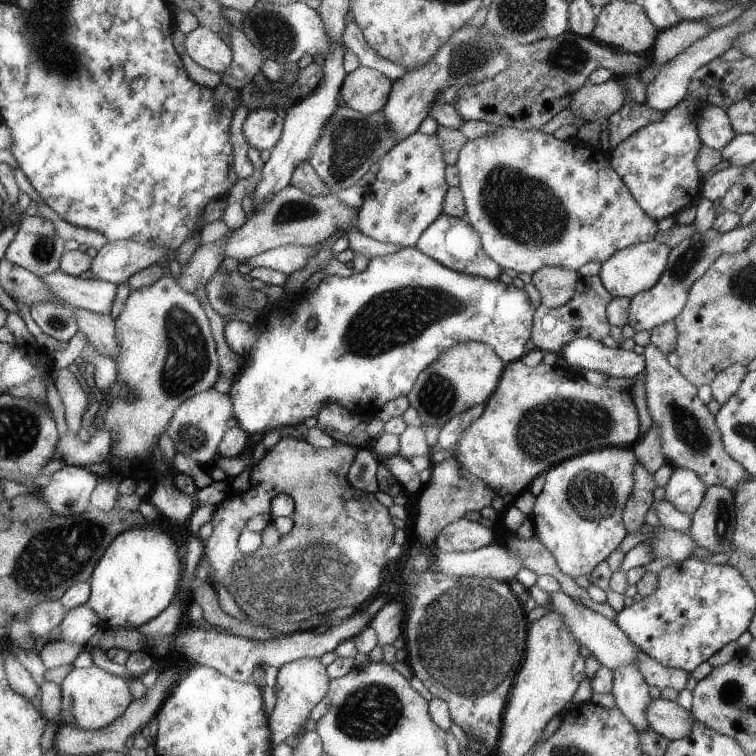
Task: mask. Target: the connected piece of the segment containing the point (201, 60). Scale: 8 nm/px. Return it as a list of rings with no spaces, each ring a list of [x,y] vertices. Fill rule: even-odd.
[[[197,27],[186,35],[186,53],[198,66],[224,74],[233,64],[233,52],[221,36],[206,27]]]

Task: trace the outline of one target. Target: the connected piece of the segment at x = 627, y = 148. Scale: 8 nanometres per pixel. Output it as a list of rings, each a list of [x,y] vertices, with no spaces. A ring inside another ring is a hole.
[[[687,96],[680,104],[666,111],[666,116],[658,122],[643,126],[629,136],[616,148],[610,148],[607,153],[613,169],[617,171],[625,181],[625,185],[634,194],[637,202],[653,217],[659,221],[681,212],[681,209],[697,206],[702,198],[700,182],[703,182],[703,174],[698,170],[697,158],[701,153],[702,145],[700,131],[697,127],[700,110],[710,104],[708,100],[702,102],[695,96]]]

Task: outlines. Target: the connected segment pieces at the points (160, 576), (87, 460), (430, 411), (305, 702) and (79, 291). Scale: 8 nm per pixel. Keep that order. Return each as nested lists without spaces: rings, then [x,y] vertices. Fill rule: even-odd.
[[[154,524],[126,529],[113,538],[112,544],[100,557],[92,576],[87,580],[92,592],[86,605],[96,613],[102,627],[121,630],[140,628],[169,608],[182,583],[183,571],[182,549],[174,544],[172,536],[164,530]]]
[[[99,427],[90,437],[89,442],[82,442],[80,436],[66,430],[58,445],[58,456],[64,458],[69,465],[100,463],[110,457],[111,433],[106,428]]]
[[[462,342],[442,353],[428,369],[422,370],[407,394],[409,406],[420,414],[424,427],[444,426],[460,414],[462,408],[470,410],[485,404],[496,392],[505,368],[506,364],[492,346],[484,342]]]
[[[300,658],[278,668],[277,680],[273,690],[276,693],[276,706],[270,714],[270,730],[273,746],[284,742],[290,736],[297,737],[305,730],[310,711],[324,699],[330,690],[330,674],[320,658]]]
[[[54,270],[40,276],[56,298],[74,308],[81,308],[102,315],[110,315],[118,285],[98,279],[82,279],[66,274],[64,270]]]

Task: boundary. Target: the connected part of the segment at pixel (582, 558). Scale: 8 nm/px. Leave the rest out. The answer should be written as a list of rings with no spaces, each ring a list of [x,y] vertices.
[[[630,447],[590,450],[551,466],[544,488],[535,497],[530,516],[534,535],[554,554],[558,568],[575,579],[607,560],[619,547],[628,531],[622,512],[635,489],[637,454]]]

